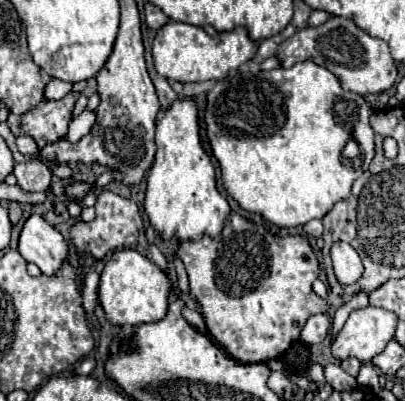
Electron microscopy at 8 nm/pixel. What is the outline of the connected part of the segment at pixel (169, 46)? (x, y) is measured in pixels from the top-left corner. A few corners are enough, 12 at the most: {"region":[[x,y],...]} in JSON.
{"region":[[162,26],[152,44],[160,76],[222,80],[256,56],[246,28],[206,34]]}

